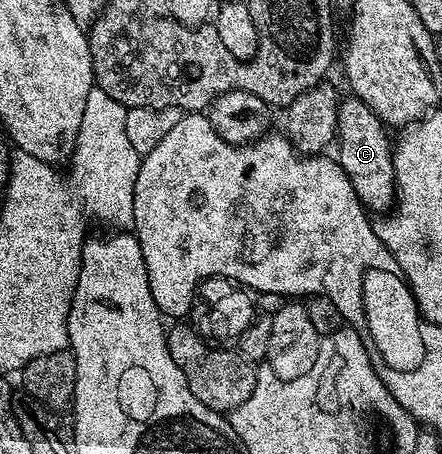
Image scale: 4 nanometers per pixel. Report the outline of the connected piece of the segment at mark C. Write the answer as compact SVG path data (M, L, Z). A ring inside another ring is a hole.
M348 95L337 107L337 129L334 140L335 156L342 171L350 179L365 210L376 215L384 215L396 204L396 176L394 175L393 138L388 138L389 130L378 115L362 99Z

